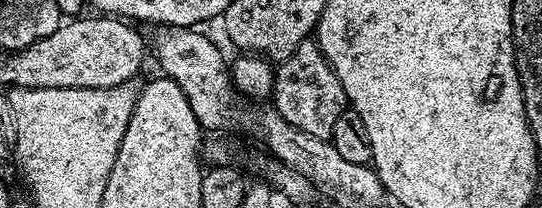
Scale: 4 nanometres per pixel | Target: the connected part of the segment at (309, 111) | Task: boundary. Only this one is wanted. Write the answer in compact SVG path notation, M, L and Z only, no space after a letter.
M316 39L304 40L295 54L291 54L291 58L276 65L271 103L277 107L276 115L299 131L306 131L319 139L329 139L335 118L339 118L339 114L347 110L347 101L343 86L327 58L321 53Z

